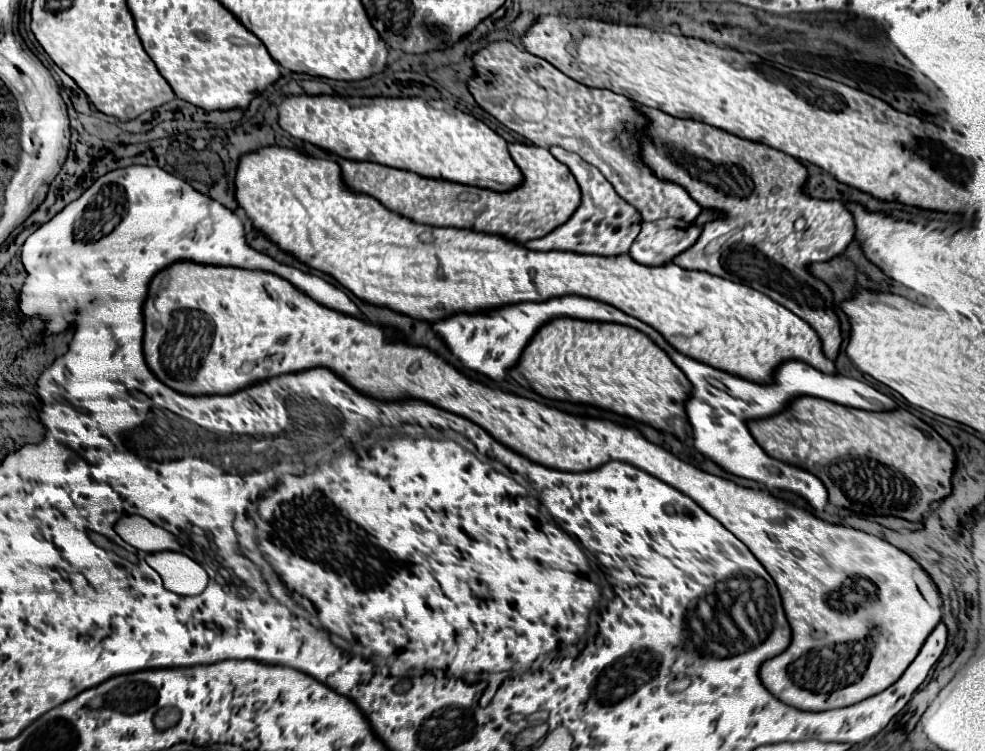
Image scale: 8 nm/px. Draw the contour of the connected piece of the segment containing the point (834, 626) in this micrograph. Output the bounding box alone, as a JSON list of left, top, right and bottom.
[143,262,941,712]

